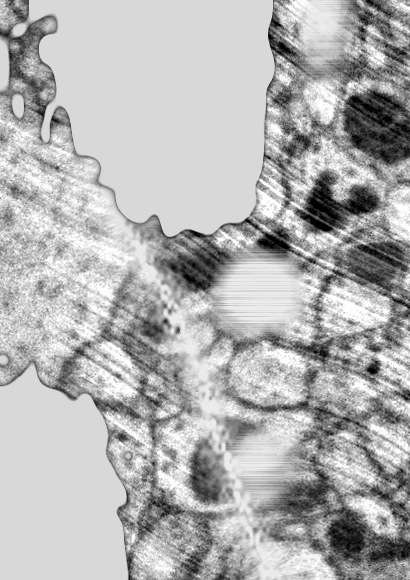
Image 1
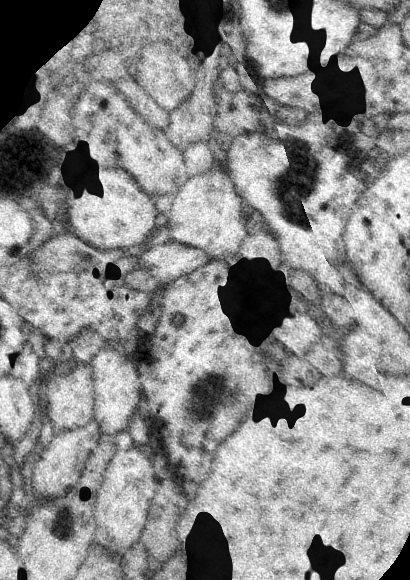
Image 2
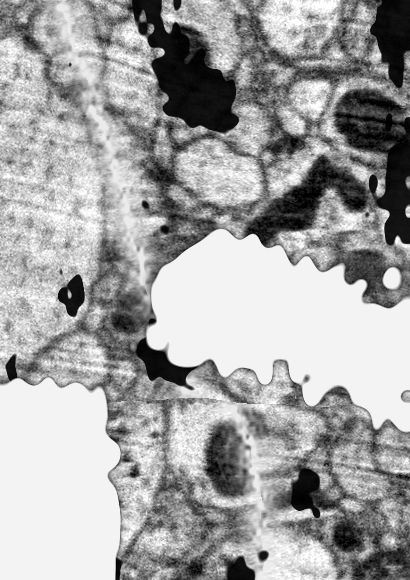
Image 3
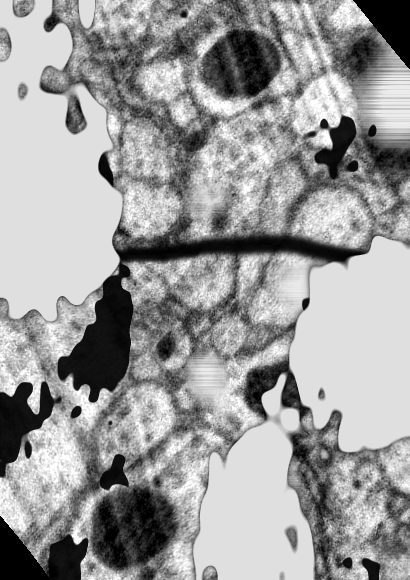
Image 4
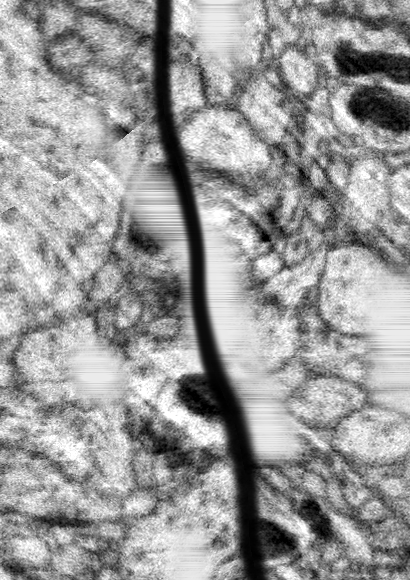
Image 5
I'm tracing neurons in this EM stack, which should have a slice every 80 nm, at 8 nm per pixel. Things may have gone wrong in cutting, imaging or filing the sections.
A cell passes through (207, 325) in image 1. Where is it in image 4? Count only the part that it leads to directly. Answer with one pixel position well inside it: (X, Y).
(228, 334)

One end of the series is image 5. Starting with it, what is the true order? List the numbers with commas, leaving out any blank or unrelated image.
5, 2, 4, 3, 1

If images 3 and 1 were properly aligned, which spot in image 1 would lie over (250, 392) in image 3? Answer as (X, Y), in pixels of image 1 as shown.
(265, 390)

